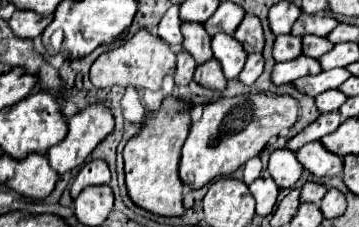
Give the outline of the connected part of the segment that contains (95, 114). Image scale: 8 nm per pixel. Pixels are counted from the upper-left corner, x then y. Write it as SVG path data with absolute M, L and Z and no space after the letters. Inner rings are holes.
M89 106L69 120L69 132L63 142L47 152L49 164L57 174L79 168L95 146L113 130L113 116L107 106Z

